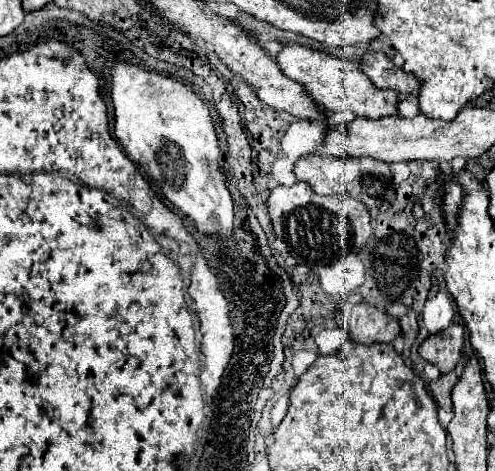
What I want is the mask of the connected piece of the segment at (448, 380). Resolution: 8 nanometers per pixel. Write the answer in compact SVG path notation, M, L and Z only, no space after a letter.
M449 372L449 374L443 374L439 380L435 380L435 382L429 384L433 398L435 398L437 404L439 404L443 410L447 410L447 412L453 410L451 390L453 390L455 382L457 382L457 374L455 374L455 372Z

